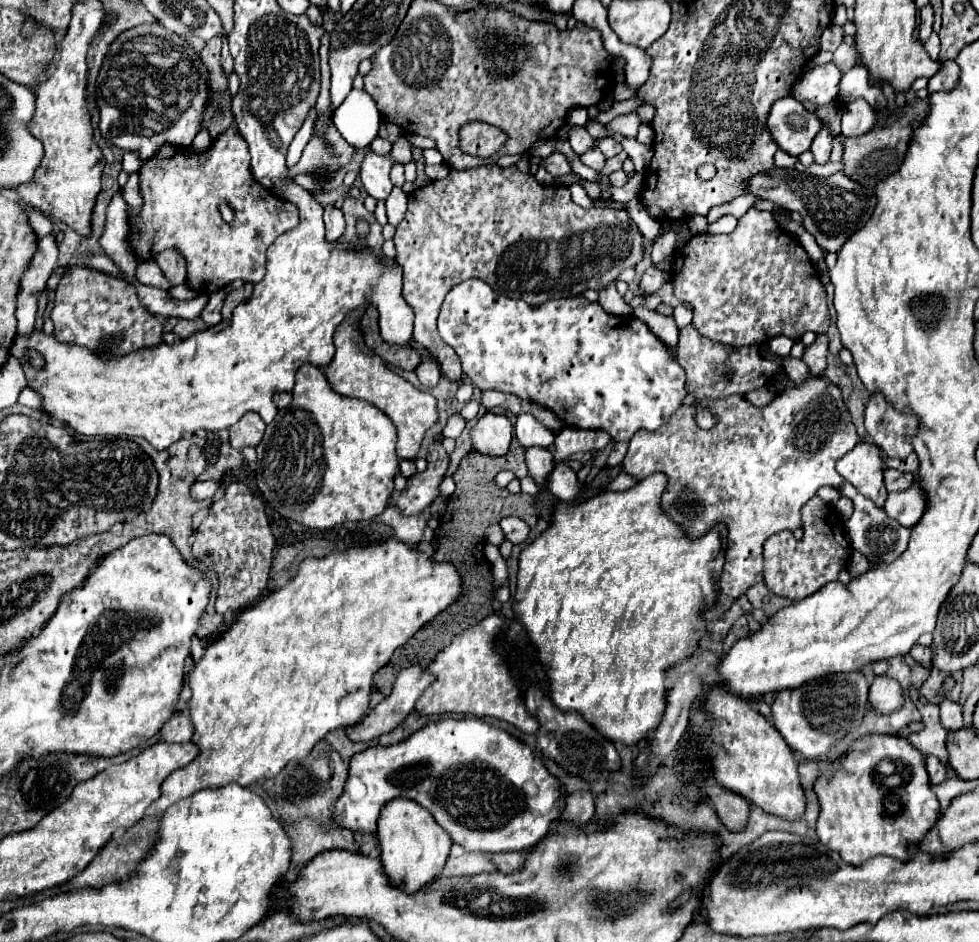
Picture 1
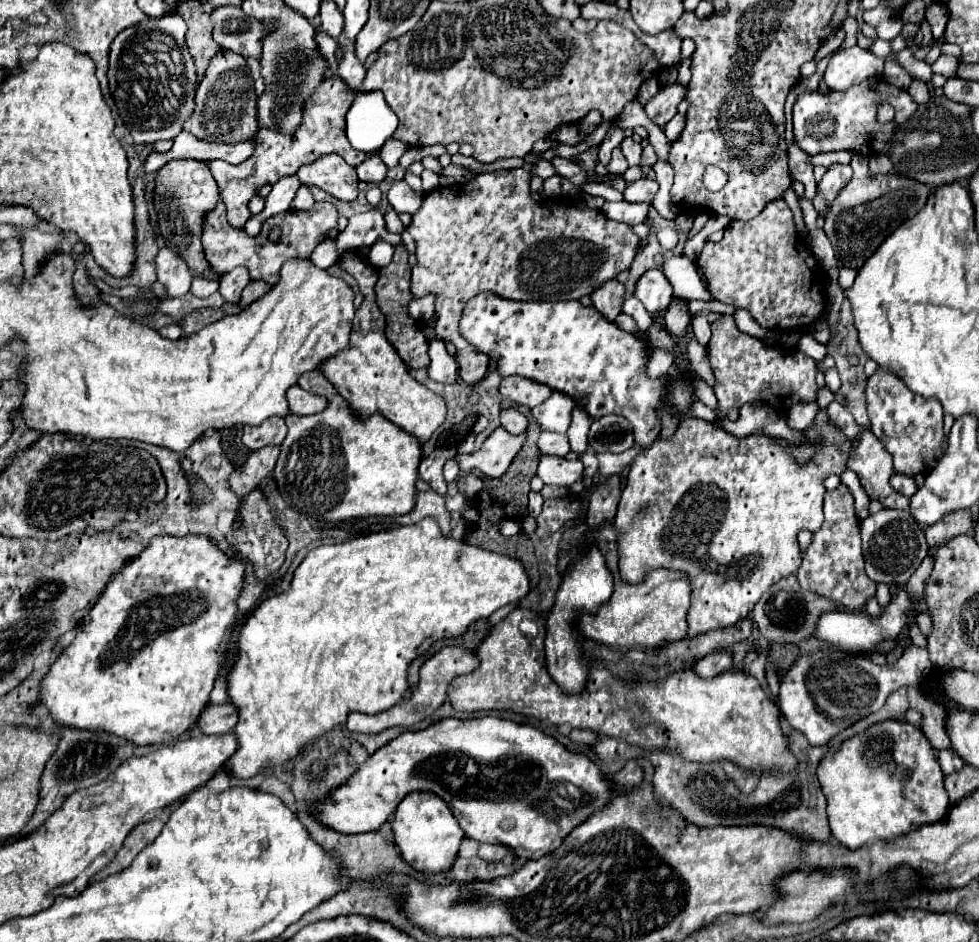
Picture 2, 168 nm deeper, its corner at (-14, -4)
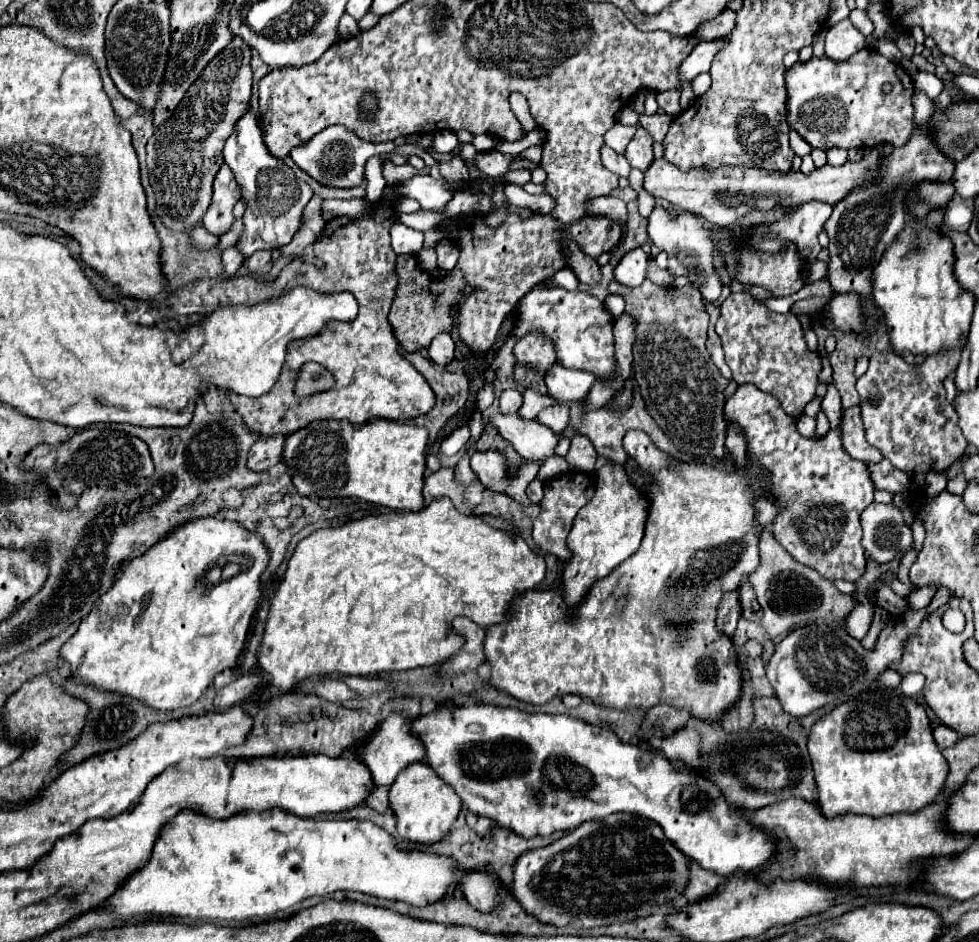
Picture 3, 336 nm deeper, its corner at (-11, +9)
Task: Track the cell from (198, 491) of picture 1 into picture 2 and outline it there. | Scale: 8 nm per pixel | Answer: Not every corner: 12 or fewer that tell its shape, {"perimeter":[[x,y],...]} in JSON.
{"perimeter":[[280,447],[252,451],[228,477],[238,497],[254,491],[272,475]]}

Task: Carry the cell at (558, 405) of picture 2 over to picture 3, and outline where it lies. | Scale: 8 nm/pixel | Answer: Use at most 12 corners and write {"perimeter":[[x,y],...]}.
{"perimeter":[[555,362],[545,374],[549,394],[569,404],[587,396],[595,376]]}

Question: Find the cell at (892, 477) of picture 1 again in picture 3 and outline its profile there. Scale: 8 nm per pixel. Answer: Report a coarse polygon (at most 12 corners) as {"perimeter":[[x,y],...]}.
{"perimeter":[[887,458],[869,464],[877,490],[897,494],[909,488],[911,478],[895,470]]}

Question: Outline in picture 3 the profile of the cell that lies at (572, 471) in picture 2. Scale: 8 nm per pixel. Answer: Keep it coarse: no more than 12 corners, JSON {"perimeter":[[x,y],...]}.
{"perimeter":[[537,420],[489,422],[523,458],[547,460],[557,436]]}

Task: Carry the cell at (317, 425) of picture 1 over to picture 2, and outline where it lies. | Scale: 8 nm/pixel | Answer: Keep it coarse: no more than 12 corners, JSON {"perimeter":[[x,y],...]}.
{"perimeter":[[326,397],[288,415],[274,469],[302,517],[348,521],[414,507],[420,443],[384,415]]}

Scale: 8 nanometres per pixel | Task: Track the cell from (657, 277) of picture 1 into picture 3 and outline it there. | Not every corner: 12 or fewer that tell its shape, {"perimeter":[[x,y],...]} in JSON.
{"perimeter":[[633,248],[615,266],[615,280],[639,286],[649,256]]}

